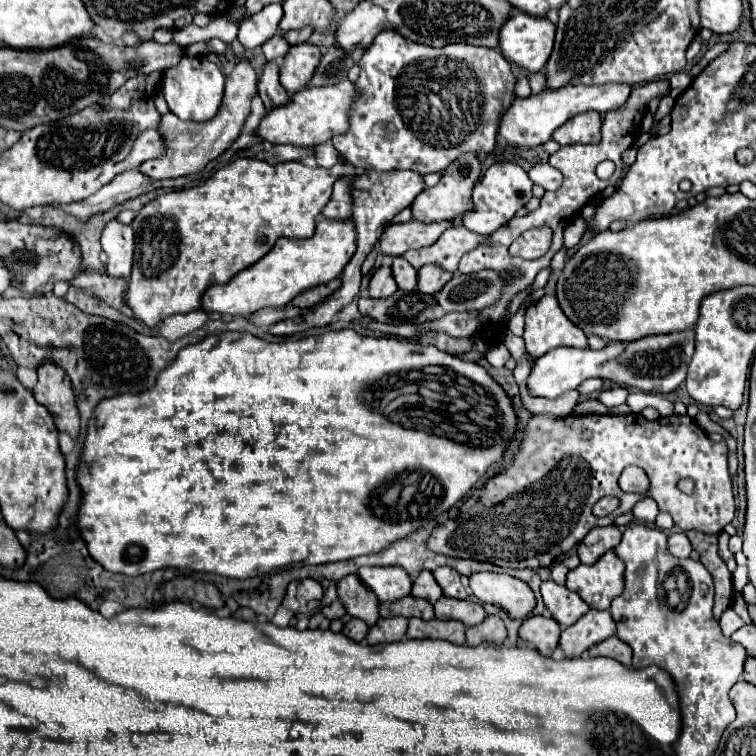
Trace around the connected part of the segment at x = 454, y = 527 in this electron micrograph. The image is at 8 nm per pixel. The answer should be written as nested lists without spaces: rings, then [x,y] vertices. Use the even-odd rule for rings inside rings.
[[[552,414],[532,416],[526,426],[526,436],[520,450],[514,454],[514,464],[504,468],[498,476],[488,480],[488,484],[476,490],[460,508],[460,516],[450,520],[444,526],[438,526],[430,540],[428,548],[454,556],[454,558],[476,558],[488,560],[498,566],[508,568],[542,568],[552,564],[560,554],[566,554],[574,548],[590,528],[614,524],[614,518],[632,510],[640,500],[640,494],[628,494],[618,486],[618,478],[626,466],[642,468],[650,478],[648,496],[652,496],[662,512],[668,512],[674,518],[674,524],[680,530],[698,530],[704,534],[720,534],[722,528],[734,518],[734,494],[732,494],[732,476],[728,470],[728,448],[726,442],[712,442],[706,432],[694,424],[690,416],[666,416],[658,420],[646,420],[642,414],[626,416],[566,416],[558,418]],[[680,478],[694,480],[694,492],[688,496],[678,490],[676,482]],[[616,496],[622,500],[620,508],[604,518],[592,514],[592,506],[604,498]]]

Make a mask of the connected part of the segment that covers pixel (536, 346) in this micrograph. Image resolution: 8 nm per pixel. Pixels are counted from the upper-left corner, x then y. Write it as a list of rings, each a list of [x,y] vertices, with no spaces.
[[[544,294],[528,306],[522,338],[526,342],[526,352],[534,358],[540,358],[558,346],[588,346],[586,334],[566,318],[554,294]]]

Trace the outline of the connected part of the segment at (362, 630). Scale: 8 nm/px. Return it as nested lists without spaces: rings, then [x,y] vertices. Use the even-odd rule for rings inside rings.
[[[352,618],[344,624],[344,630],[342,630],[348,638],[356,640],[356,642],[362,642],[368,634],[368,624],[364,620],[358,620],[358,618]]]

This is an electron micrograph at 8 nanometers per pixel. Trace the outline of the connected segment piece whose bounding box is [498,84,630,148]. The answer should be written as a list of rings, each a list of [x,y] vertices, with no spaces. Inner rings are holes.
[[[568,84],[568,86],[556,88],[556,90],[542,92],[538,96],[516,98],[514,104],[508,108],[508,112],[504,112],[498,134],[510,146],[536,148],[536,146],[542,146],[544,142],[548,142],[552,138],[552,132],[556,128],[560,128],[572,116],[588,112],[588,110],[596,110],[600,114],[604,114],[608,110],[616,110],[616,108],[620,108],[620,104],[624,106],[628,96],[630,96],[630,86],[628,84],[604,84],[604,86],[574,86],[574,84]]]

